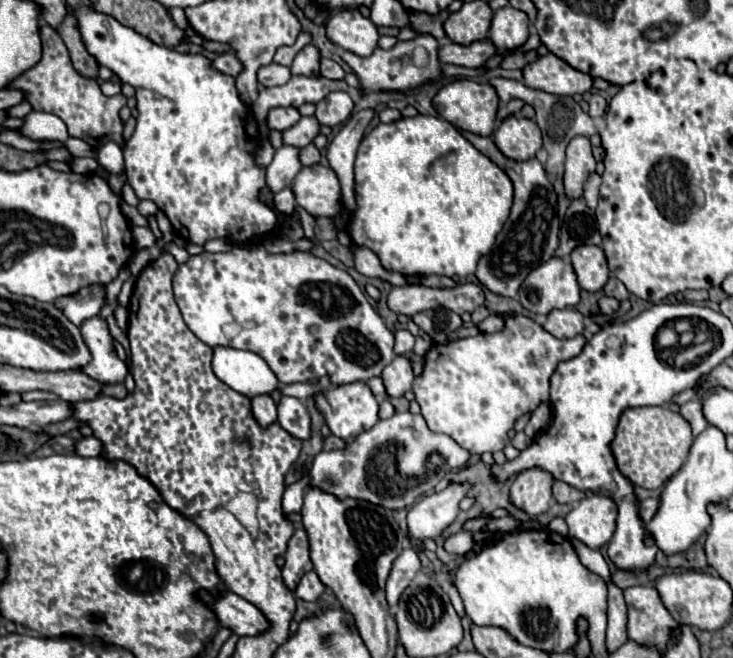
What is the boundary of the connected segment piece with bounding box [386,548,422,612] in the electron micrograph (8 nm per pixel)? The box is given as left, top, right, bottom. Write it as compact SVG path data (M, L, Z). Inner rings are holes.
M406 548L392 564L390 576L386 580L386 600L390 606L390 612L396 610L398 604L398 596L404 592L404 588L414 580L416 572L422 568L420 556L416 550Z

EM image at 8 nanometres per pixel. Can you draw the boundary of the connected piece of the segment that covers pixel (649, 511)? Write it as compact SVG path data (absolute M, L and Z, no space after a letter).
M646 498L646 500L642 500L638 504L638 516L640 516L640 520L644 524L648 524L652 520L652 516L654 516L656 510L658 510L658 500L656 498Z

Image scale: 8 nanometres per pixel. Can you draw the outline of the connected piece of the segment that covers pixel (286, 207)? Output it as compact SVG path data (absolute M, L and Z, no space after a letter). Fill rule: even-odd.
M284 188L282 192L274 194L274 206L282 214L292 214L294 212L294 194L290 192L290 188Z

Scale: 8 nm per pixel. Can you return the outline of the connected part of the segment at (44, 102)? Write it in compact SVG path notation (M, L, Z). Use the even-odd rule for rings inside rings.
M48 24L40 26L40 38L42 38L40 62L36 66L32 66L30 70L26 70L24 74L20 74L18 78L14 78L8 84L8 88L20 90L24 94L24 100L30 102L32 110L50 112L50 114L56 114L58 118L62 118L68 128L68 134L72 138L80 138L80 140L92 144L94 150L98 150L102 144L106 144L110 140L116 144L122 144L124 142L122 120L120 120L118 112L122 106L126 106L124 94L104 96L100 92L96 78L86 78L86 76L78 74L70 62L70 54L68 54L64 40L52 26L48 26Z

